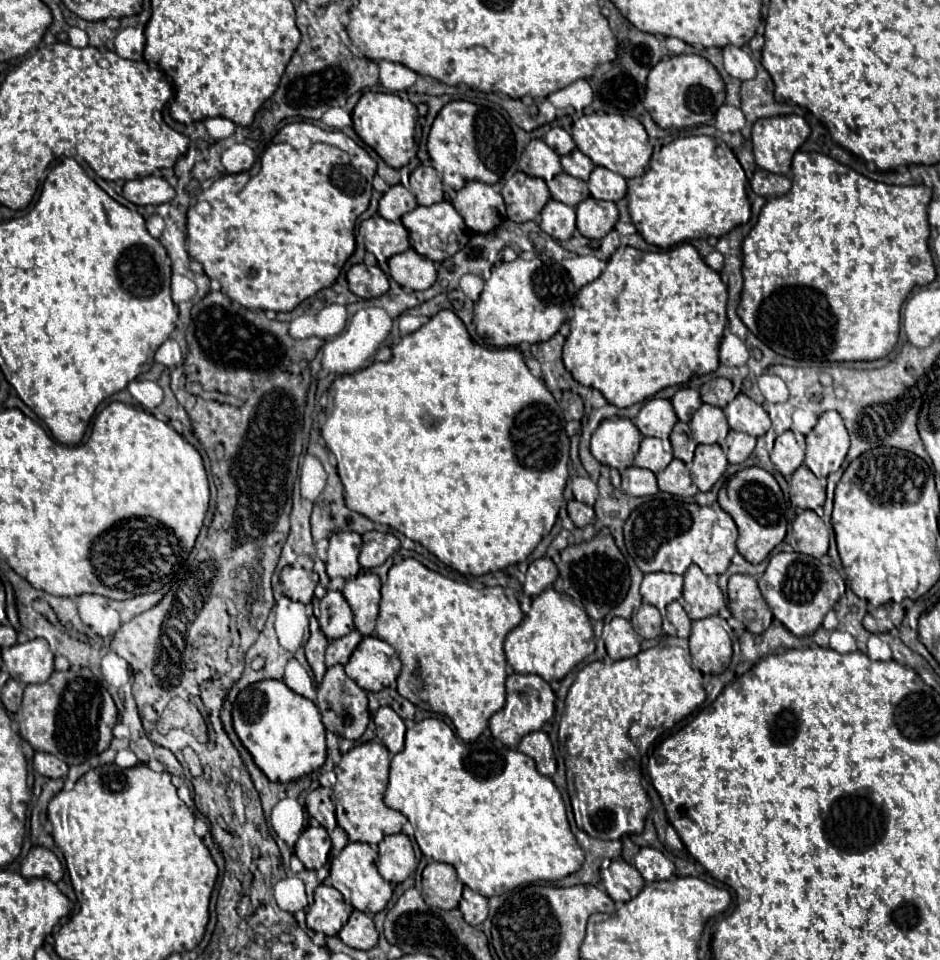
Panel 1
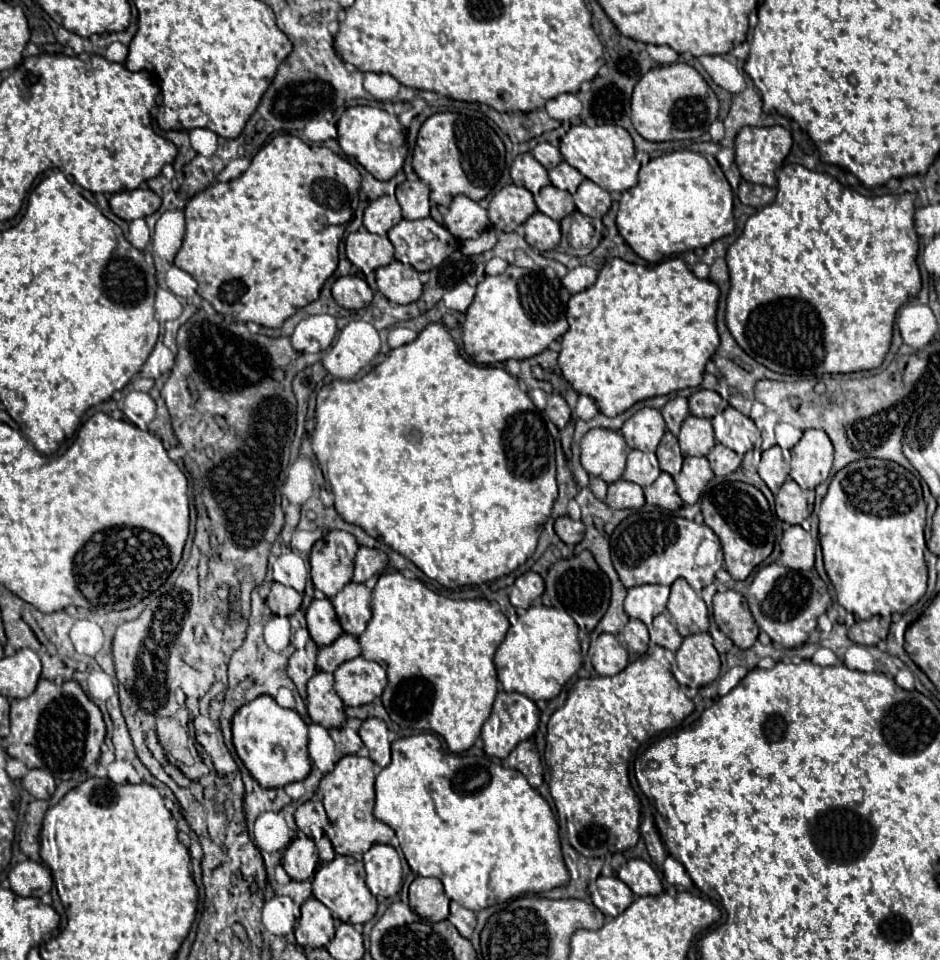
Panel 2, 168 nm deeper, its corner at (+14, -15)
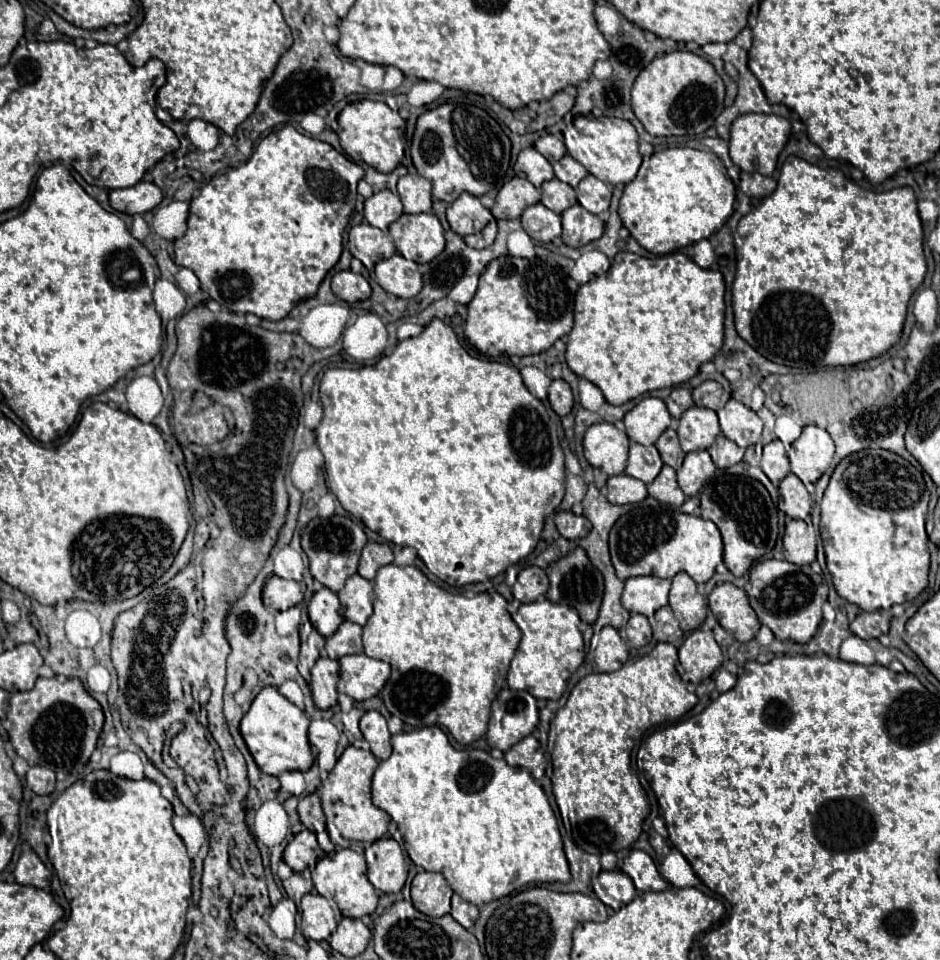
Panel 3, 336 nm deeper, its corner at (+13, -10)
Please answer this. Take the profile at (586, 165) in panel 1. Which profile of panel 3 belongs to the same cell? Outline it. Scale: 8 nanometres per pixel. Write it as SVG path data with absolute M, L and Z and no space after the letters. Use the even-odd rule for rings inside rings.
M564 155L558 163L554 163L554 173L560 181L578 187L578 183L588 175L588 171L570 155Z

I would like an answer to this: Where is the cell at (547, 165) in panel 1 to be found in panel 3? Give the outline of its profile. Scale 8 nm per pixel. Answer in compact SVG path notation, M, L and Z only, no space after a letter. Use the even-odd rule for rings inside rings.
M534 147L520 151L518 161L514 165L514 171L516 171L518 177L528 179L534 187L540 187L544 181L554 179L552 165Z

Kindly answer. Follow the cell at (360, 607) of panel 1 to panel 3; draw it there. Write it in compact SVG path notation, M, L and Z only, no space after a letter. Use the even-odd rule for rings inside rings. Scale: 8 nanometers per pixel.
M356 573L346 581L344 589L338 591L338 597L344 607L344 619L354 621L358 625L366 625L368 617L372 615L372 599L374 599L372 583Z

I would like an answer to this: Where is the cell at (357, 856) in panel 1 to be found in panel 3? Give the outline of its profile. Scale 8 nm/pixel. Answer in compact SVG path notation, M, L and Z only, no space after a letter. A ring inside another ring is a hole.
M336 849L332 855L320 859L312 871L312 881L315 890L322 897L336 901L344 917L370 915L378 905L380 892L374 889L374 885L366 877L366 859L352 849Z

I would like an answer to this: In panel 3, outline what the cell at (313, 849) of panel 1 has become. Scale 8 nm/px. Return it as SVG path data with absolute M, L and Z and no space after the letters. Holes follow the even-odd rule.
M302 829L284 849L284 861L290 865L292 871L312 869L316 861L322 857L322 849L316 841L316 835L308 829Z

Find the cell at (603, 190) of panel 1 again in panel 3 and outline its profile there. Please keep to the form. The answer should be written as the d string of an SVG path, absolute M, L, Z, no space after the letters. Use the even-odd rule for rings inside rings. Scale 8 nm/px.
M586 175L578 189L578 203L588 209L594 215L600 215L602 211L608 211L610 205L610 197L612 197L612 187L602 183L600 179L596 179L594 175Z

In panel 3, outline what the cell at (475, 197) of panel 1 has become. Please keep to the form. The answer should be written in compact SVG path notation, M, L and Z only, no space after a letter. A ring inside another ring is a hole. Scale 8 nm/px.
M462 193L452 205L448 205L446 215L448 215L450 229L462 237L478 231L476 221L478 227L484 227L492 219L492 213L480 203L478 197L470 193Z

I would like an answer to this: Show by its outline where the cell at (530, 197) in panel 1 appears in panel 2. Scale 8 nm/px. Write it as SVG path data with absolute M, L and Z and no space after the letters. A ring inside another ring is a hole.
M515 184L503 186L489 202L489 220L497 232L515 232L535 212L533 194Z

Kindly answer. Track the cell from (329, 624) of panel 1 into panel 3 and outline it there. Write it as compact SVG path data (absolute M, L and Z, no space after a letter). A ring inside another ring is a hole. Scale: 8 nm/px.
M322 587L320 591L314 593L314 597L308 605L308 615L310 615L312 625L324 637L332 635L340 627L340 623L344 621L344 617L340 615L340 599L328 587Z

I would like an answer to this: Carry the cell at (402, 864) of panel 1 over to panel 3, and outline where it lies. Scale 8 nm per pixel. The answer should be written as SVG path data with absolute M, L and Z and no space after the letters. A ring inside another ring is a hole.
M378 839L364 851L370 883L384 893L398 893L406 883L404 851L394 839Z

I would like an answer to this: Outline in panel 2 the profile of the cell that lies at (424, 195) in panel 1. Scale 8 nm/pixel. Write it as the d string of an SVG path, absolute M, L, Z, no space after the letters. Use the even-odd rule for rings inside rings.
M405 180L397 186L397 202L403 210L403 218L419 220L429 216L429 188L421 180Z

